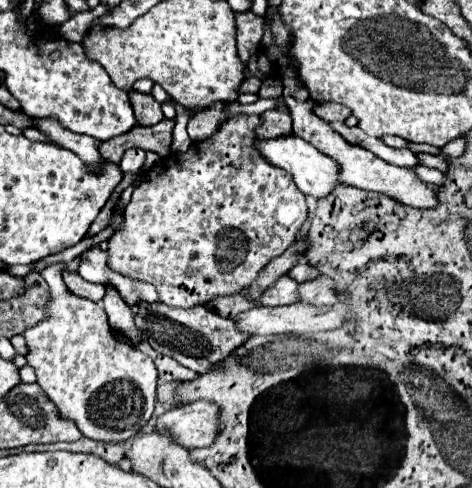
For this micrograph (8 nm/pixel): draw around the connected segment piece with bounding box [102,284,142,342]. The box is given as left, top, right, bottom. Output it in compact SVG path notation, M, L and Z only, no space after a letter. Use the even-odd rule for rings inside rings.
M106 284L106 296L104 296L104 310L108 312L108 322L112 324L112 330L118 334L124 334L132 342L138 342L142 336L136 332L132 312L128 304L120 298L118 292L112 292L112 284Z

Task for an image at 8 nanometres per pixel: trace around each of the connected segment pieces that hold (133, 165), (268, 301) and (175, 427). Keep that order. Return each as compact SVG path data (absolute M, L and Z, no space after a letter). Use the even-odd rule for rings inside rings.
M126 150L120 162L120 168L124 174L138 174L140 168L144 166L146 152L144 150Z
M282 276L274 286L262 292L260 304L262 306L280 306L280 304L292 304L298 300L296 296L296 286L298 282L290 280L288 276Z
M192 402L158 416L152 432L166 432L168 438L188 450L210 444L216 436L218 406L212 402Z

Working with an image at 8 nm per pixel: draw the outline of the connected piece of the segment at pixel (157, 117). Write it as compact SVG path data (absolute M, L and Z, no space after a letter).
M130 90L130 104L140 126L154 126L164 118L162 108L152 94L140 94L136 90Z

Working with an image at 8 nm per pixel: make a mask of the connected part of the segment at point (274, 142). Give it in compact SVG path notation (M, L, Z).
M286 134L286 136L278 136L278 138L272 138L272 140L254 140L254 148L272 164L272 166L278 166L282 170L286 170L298 190L302 194L310 194L314 198L320 198L320 196L326 196L328 192L332 192L332 186L338 184L338 168L336 168L336 162L332 162L328 156L324 156L322 152L318 152L316 148L312 148L312 144L308 144L306 140L294 136L294 134Z

